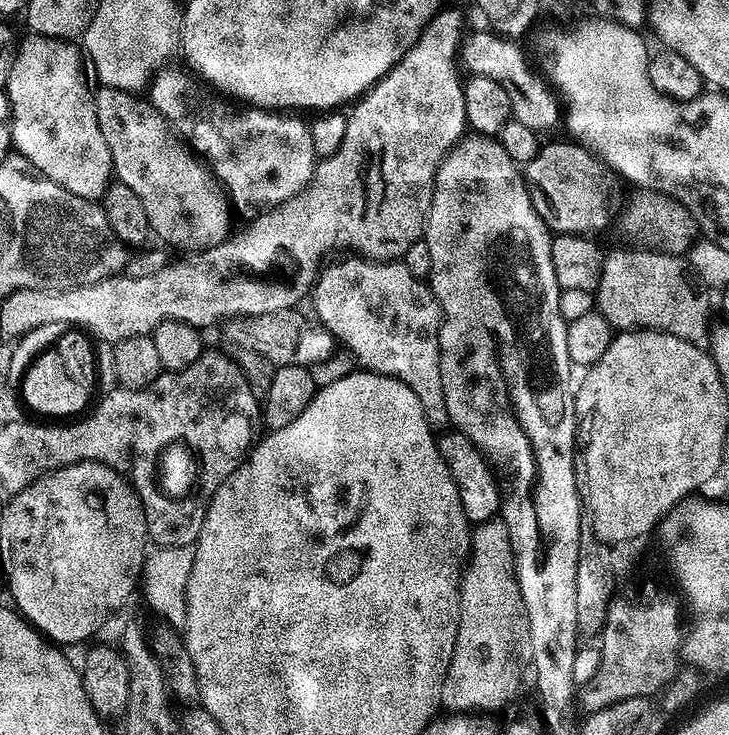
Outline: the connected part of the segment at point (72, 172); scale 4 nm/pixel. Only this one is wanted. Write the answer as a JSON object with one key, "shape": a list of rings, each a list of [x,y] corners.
{"shape":[[[28,34],[16,51],[6,95],[12,107],[12,142],[41,176],[78,198],[99,201],[113,183],[110,146],[102,138],[93,89],[84,77],[85,61],[75,43]]]}

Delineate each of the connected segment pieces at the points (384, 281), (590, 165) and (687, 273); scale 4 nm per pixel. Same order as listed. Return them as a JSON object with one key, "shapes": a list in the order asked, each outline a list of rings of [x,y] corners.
{"shapes":[[[[350,254],[345,260],[336,260],[333,264],[328,264],[319,269],[318,275],[314,280],[314,287],[310,292],[310,301],[316,307],[314,313],[315,319],[323,324],[329,332],[335,336],[344,347],[353,348],[356,356],[360,359],[359,367],[370,372],[381,372],[384,376],[394,376],[406,382],[406,386],[410,386],[410,390],[414,390],[414,394],[418,394],[418,402],[422,402],[422,410],[426,413],[433,425],[444,426],[449,423],[448,411],[446,410],[446,394],[442,390],[442,370],[440,369],[440,325],[442,323],[442,313],[440,311],[440,303],[436,301],[431,287],[421,277],[410,274],[408,267],[402,262],[394,260],[370,260],[359,254]]],[[[579,142],[541,145],[539,153],[523,167],[532,205],[556,234],[587,236],[600,232],[612,220],[612,180],[609,169]]],[[[639,246],[609,251],[604,258],[600,285],[594,304],[616,330],[651,330],[674,334],[691,344],[700,344],[710,336],[708,296],[691,267],[681,257]]]]}

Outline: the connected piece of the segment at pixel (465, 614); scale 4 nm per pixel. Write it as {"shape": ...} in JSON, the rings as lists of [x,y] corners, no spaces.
{"shape":[[[503,519],[488,520],[472,530],[472,550],[464,579],[460,586],[460,621],[458,638],[454,642],[454,658],[444,683],[445,709],[452,714],[472,714],[468,712],[496,712],[504,708],[516,696],[524,668],[529,667],[532,658],[530,650],[530,626],[526,618],[526,606],[522,600],[522,590],[516,581],[516,556],[512,552],[510,530],[506,530]]]}

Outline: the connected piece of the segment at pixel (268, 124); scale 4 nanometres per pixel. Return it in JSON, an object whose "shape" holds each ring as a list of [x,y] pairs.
{"shape":[[[164,66],[152,76],[150,87],[146,92],[147,99],[164,115],[172,132],[193,153],[203,157],[212,176],[222,185],[223,191],[233,205],[264,210],[269,206],[286,203],[299,195],[305,185],[311,183],[316,173],[318,157],[314,150],[312,129],[307,119],[299,120],[296,117],[299,115],[285,114],[280,110],[241,106],[239,103],[229,102],[223,95],[217,94],[211,87],[201,83],[191,71],[183,67],[182,69],[170,67]]]}

